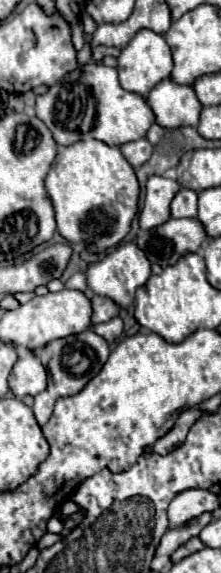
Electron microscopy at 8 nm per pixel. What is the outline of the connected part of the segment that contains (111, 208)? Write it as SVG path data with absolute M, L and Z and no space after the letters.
M96 139L78 141L68 147L62 147L46 175L46 189L54 203L60 235L68 243L76 247L88 247L90 251L106 251L110 247L116 247L130 231L130 223L138 211L140 185L132 165L124 159L124 155L120 153L120 147L110 147Z

